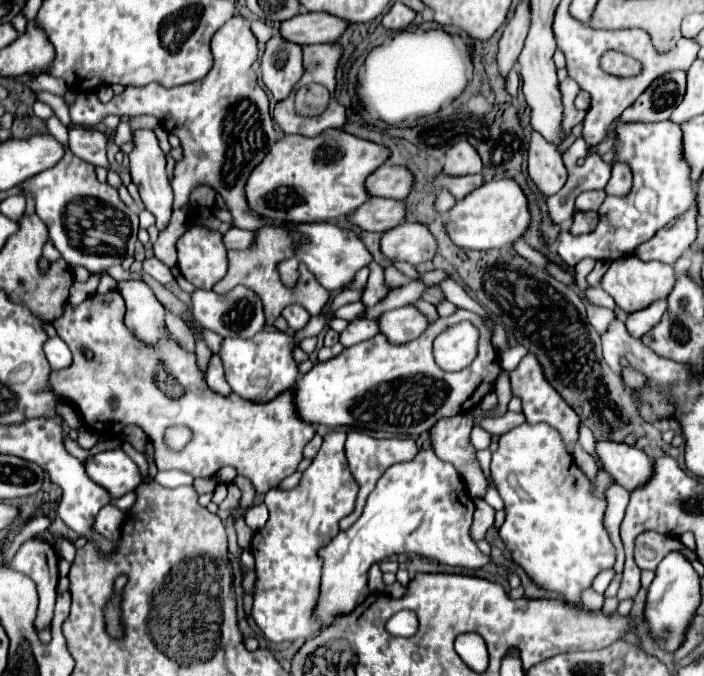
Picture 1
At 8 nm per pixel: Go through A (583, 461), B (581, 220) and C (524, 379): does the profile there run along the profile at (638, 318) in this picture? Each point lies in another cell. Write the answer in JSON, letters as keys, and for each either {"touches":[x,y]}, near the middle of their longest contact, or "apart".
{"A":"apart","B":"apart","C":"apart"}

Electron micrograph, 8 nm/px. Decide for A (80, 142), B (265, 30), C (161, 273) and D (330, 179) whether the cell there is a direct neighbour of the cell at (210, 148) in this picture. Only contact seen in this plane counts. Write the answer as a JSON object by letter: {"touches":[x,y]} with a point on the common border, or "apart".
{"A":{"touches":[84,127]},"B":{"touches":[252,32]},"C":{"touches":[162,261]},"D":{"touches":[247,179]}}

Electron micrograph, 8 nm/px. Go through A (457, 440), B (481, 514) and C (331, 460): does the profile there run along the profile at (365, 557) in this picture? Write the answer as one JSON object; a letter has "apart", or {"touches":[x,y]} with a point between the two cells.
{"A":{"touches":[455,470]},"B":{"touches":[472,522]},"C":{"touches":[320,578]}}

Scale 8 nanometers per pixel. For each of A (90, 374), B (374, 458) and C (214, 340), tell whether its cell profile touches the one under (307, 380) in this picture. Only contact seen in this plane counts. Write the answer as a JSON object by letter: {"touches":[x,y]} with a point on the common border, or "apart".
{"A":{"touches":[297,411]},"B":{"touches":[361,429]},"C":"apart"}

